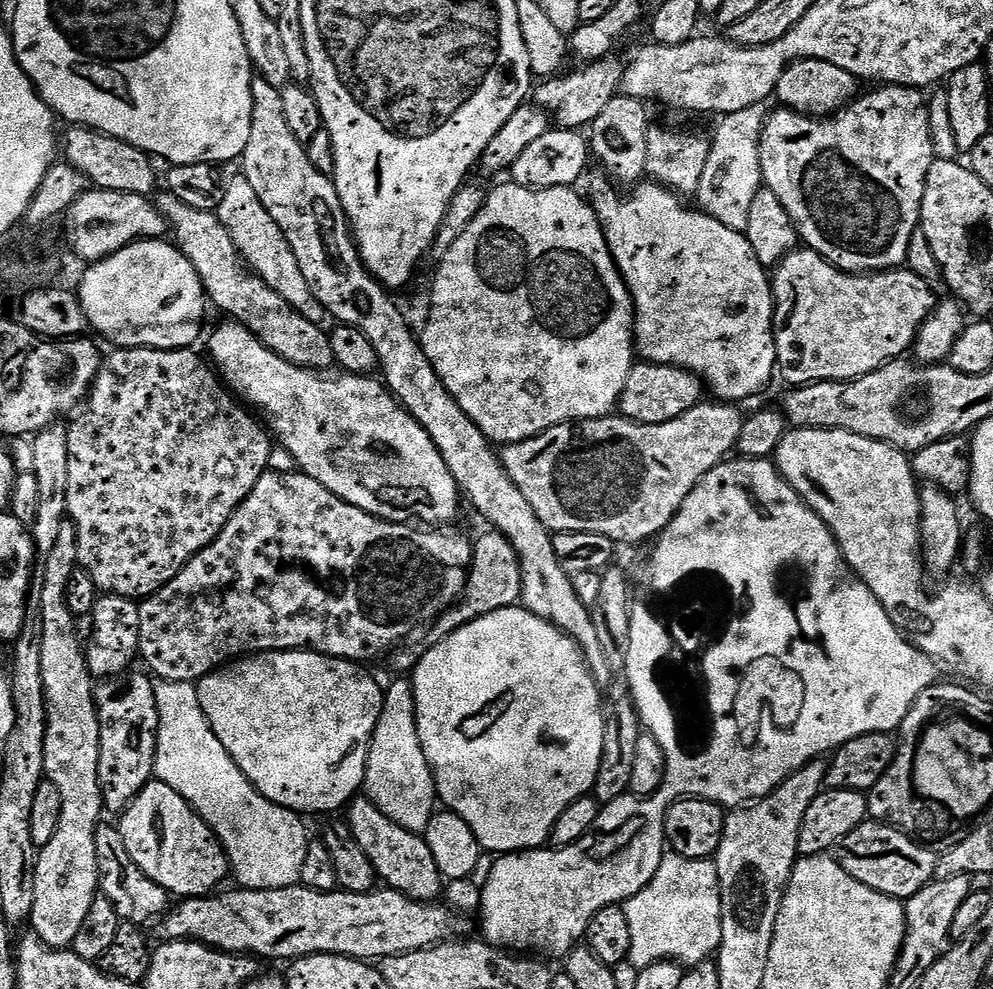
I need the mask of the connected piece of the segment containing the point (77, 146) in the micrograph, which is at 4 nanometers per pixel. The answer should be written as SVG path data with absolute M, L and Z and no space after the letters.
M72 126L62 136L62 156L89 179L92 186L106 192L125 192L151 197L157 191L153 157L113 136L94 132L90 128Z

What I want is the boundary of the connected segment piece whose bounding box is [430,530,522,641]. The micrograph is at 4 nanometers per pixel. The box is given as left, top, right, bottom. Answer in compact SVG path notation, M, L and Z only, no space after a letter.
M484 531L488 532L482 533L478 538L475 537L472 545L472 564L468 567L468 581L464 587L464 595L459 603L436 617L430 628L433 641L444 640L463 624L474 622L486 614L494 614L494 610L513 607L520 600L522 574L514 546L501 532Z

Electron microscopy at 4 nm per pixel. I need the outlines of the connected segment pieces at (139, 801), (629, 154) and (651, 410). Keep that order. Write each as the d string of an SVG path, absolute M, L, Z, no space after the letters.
M151 779L137 794L134 802L119 813L118 827L130 858L138 862L142 874L146 874L158 886L162 886L176 898L203 898L215 893L224 879L229 879L230 869L224 848L212 833L211 826L198 815L192 805L170 790L166 782Z
M618 94L590 126L590 150L595 161L597 158L613 181L618 180L627 186L639 183L646 174L646 134L650 127L646 108L643 101Z
M636 362L626 378L626 386L622 386L618 412L639 424L670 422L701 403L705 399L704 392L706 396L704 381L684 368L676 368L673 364Z

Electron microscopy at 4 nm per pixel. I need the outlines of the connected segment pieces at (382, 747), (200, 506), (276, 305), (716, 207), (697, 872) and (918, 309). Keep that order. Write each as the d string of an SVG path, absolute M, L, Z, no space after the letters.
M396 678L392 685L387 685L382 714L368 747L363 791L383 816L411 832L425 832L437 811L436 780L426 762L426 754L422 754L422 742L418 738L411 679Z
M116 348L112 350L109 356L107 353L106 359L100 365L100 373L96 375L96 381L92 384L92 391L88 393L86 407L75 417L75 419L77 418L76 421L71 421L71 423L68 424L68 437L70 438L70 479L66 486L68 515L71 523L76 525L76 537L78 538L78 566L82 570L86 570L86 574L90 574L90 578L94 582L97 593L107 594L109 596L125 596L131 600L143 602L147 600L148 597L153 596L158 590L162 590L162 586L166 586L166 582L173 580L173 578L188 565L190 558L194 558L210 542L214 542L214 538L218 538L218 534L222 534L226 522L230 522L230 518L234 514L236 507L248 497L250 490L254 490L258 478L262 478L265 472L269 471L268 459L270 459L274 449L273 437L266 431L265 425L261 423L259 419L256 421L255 418L251 416L253 413L249 411L249 409L245 407L227 387L225 387L219 375L210 367L209 361L205 359L203 355L201 356L202 357L196 353L196 350L189 350L186 348Z
M171 194L157 195L156 208L167 220L171 239L180 253L194 266L204 287L205 297L212 300L225 312L225 317L249 328L257 340L278 354L286 362L309 370L328 370L334 364L334 350L330 346L330 335L314 322L308 322L294 306L253 272L245 263L225 226L219 222L216 212L194 210L186 202L178 202Z
M755 104L754 106L750 106L746 110L738 110L734 114L730 114L729 116L719 117L718 123L720 124L716 128L716 133L711 133L710 139L712 142L712 149L710 150L710 158L706 158L706 170L702 170L702 182L698 186L698 190L696 191L695 199L697 201L700 200L700 204L698 203L699 211L704 212L710 218L714 218L718 222L722 222L722 226L730 226L730 230L738 230L739 232L747 233L748 231L748 219L750 218L750 206L754 202L754 198L758 193L760 193L760 189L762 187L762 181L764 179L764 175L762 174L762 170L760 169L760 131L764 128L764 122L768 119L770 112L764 104Z
M676 853L665 855L658 872L642 891L623 905L630 922L630 954L635 968L659 960L674 960L681 966L700 964L715 957L722 938L721 888L715 861L688 859Z
M804 246L799 250L791 252L786 259L777 264L770 276L772 282L772 333L776 343L776 363L778 365L779 379L785 380L785 385L799 386L802 384L817 384L823 380L857 380L874 370L878 370L882 365L890 360L899 360L905 355L904 352L913 347L916 342L916 335L920 333L920 327L924 325L924 320L932 313L936 307L937 297L932 297L933 285L922 282L918 274L907 270L889 270L887 272L874 272L871 274L857 274L854 272L843 272L840 268L835 268L826 258L822 258L811 248Z

